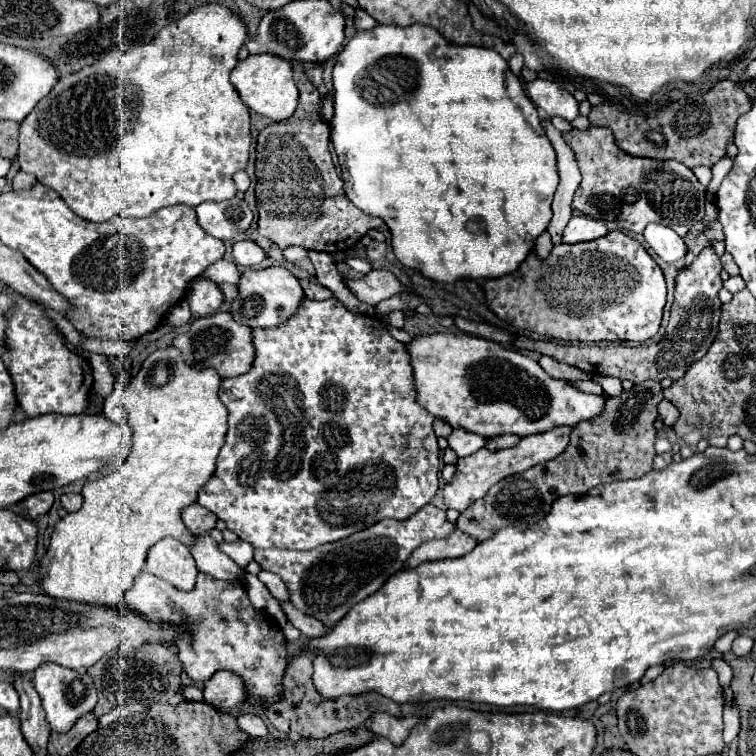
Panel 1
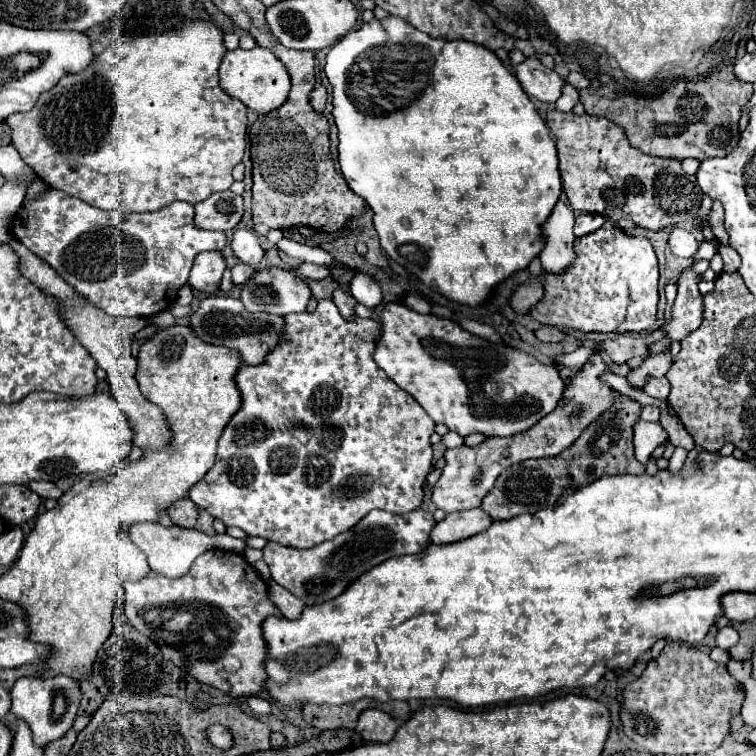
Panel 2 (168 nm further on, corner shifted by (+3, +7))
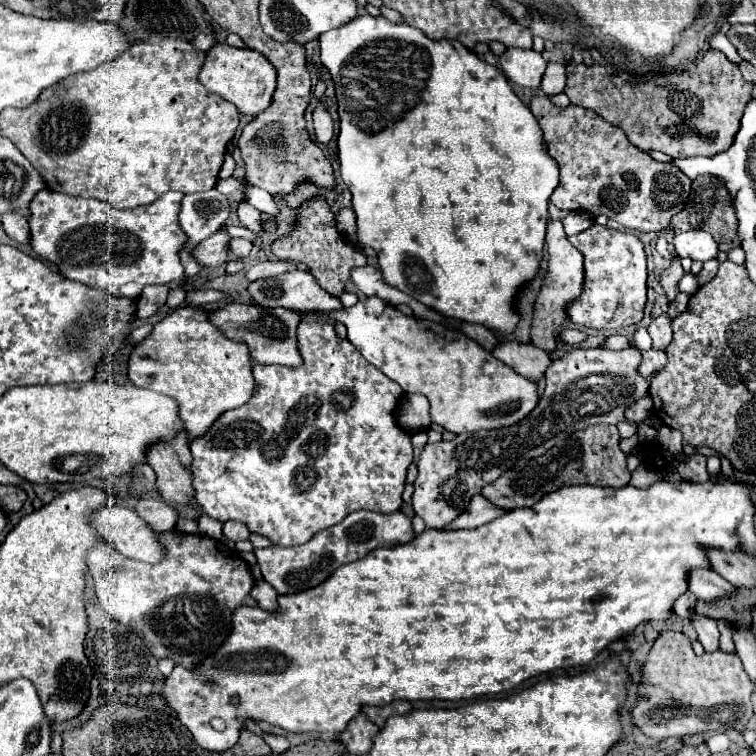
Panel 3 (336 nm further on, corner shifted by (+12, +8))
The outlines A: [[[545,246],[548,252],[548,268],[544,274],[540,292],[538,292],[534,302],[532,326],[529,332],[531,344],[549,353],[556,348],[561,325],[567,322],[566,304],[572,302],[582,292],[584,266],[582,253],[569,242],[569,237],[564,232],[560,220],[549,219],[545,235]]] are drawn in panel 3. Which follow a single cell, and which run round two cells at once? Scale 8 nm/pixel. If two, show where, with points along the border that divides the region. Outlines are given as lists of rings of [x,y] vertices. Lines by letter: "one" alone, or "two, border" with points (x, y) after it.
A: one

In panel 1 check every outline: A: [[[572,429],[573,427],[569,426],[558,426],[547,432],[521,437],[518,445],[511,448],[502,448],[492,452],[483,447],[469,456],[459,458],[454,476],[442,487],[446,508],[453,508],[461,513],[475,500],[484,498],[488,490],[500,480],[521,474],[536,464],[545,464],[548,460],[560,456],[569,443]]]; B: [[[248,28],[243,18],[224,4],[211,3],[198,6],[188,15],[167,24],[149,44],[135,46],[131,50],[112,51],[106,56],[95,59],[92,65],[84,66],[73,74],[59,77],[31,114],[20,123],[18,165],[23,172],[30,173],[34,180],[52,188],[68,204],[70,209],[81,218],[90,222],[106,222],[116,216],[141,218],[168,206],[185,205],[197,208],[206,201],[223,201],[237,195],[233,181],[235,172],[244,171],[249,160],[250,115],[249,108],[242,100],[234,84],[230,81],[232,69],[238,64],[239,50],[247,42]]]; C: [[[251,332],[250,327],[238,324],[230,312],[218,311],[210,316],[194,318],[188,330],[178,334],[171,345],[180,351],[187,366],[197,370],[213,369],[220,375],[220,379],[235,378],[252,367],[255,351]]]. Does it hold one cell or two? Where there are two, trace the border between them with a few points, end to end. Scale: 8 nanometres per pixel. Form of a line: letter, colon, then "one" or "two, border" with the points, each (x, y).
A: one
B: one
C: one

